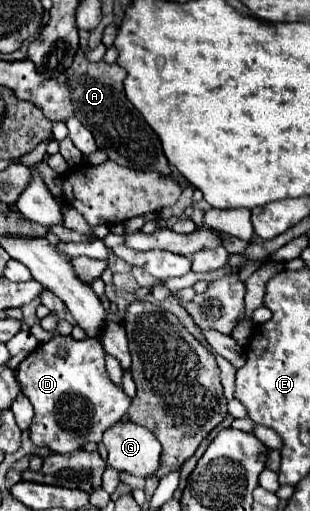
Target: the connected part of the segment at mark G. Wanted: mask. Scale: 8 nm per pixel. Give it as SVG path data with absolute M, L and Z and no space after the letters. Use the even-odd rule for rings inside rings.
M119 420L103 434L103 444L109 452L107 462L119 470L141 478L155 474L159 466L161 444L151 430L127 420Z

